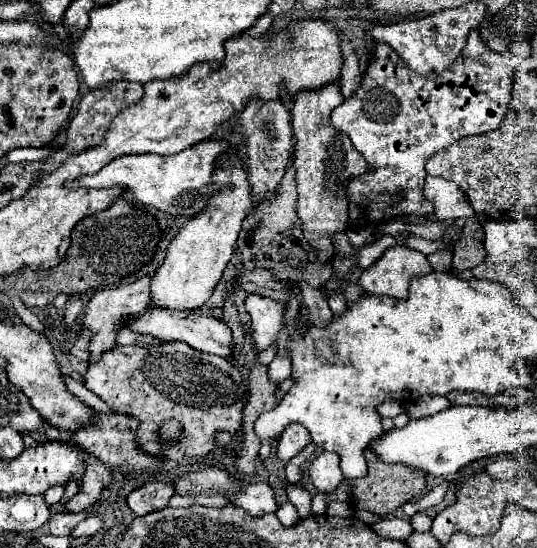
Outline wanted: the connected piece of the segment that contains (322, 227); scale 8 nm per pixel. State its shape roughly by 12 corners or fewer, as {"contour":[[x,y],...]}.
{"contour":[[340,80],[294,98],[298,216],[320,260],[368,170],[330,124]]}

